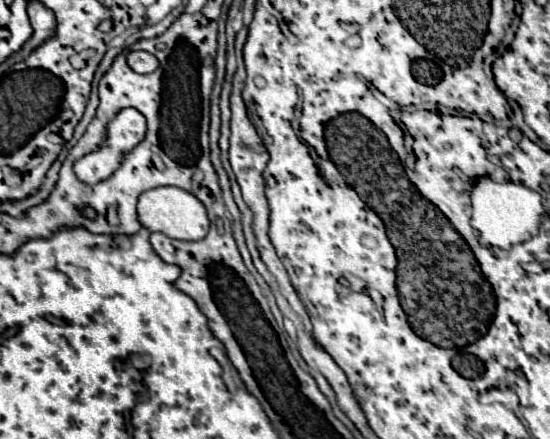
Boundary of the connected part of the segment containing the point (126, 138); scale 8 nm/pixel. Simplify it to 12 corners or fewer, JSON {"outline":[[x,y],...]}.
{"outline":[[122,110],[108,138],[74,164],[84,184],[106,180],[146,132],[146,118]]}

